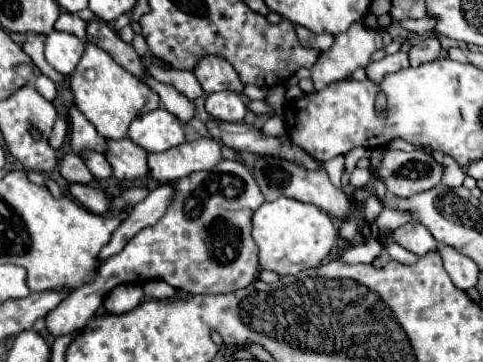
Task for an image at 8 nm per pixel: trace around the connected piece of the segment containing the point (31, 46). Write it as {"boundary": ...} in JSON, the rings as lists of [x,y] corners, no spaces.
{"boundary":[[[35,34],[33,40],[23,42],[21,48],[23,48],[25,54],[29,54],[29,58],[33,60],[33,64],[35,64],[45,76],[49,76],[55,84],[63,84],[63,82],[65,82],[65,76],[63,76],[61,72],[57,72],[57,70],[55,70],[51,64],[47,64],[47,60],[45,60],[45,54],[43,54],[43,50],[45,50],[45,34]]]}

